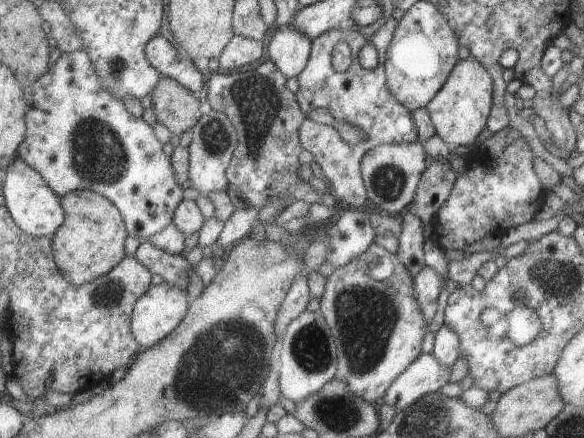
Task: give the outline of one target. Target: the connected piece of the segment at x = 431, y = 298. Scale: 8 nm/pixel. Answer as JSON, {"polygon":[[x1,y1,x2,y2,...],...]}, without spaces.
{"polygon":[[427,265,414,277,416,298,428,325,437,311,437,298,444,286,446,287,446,279]]}

